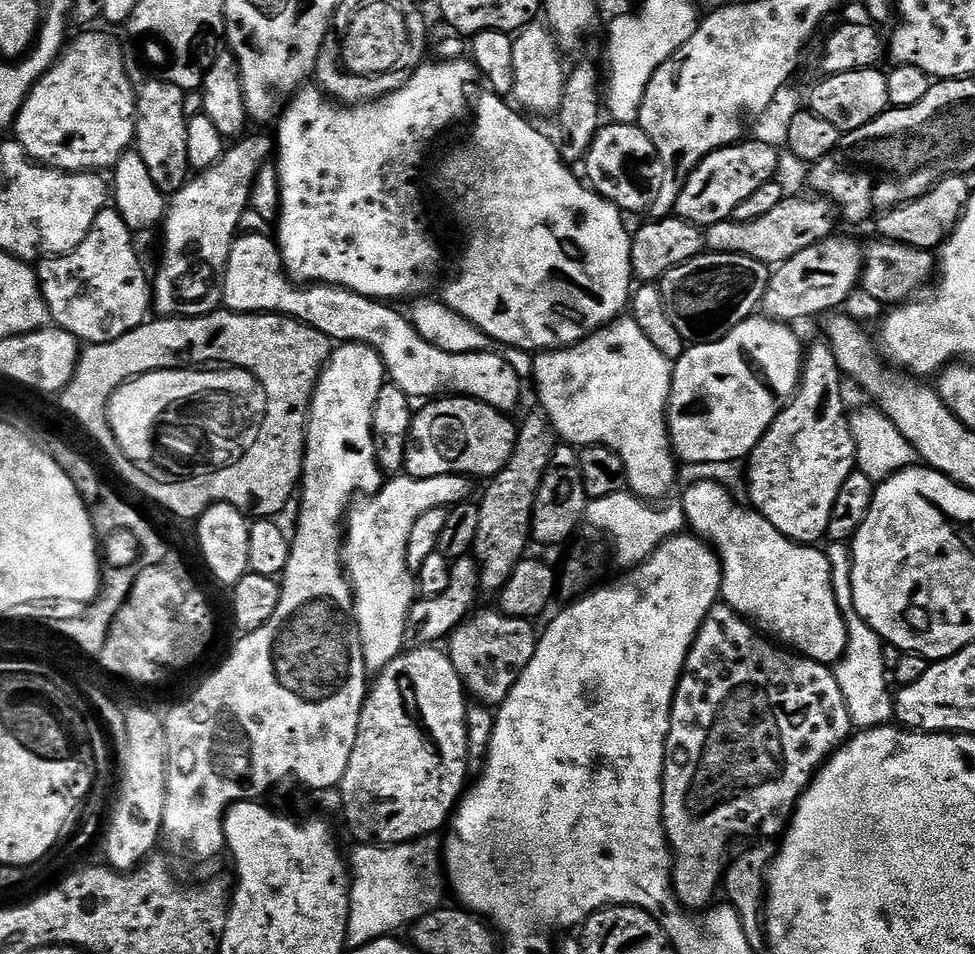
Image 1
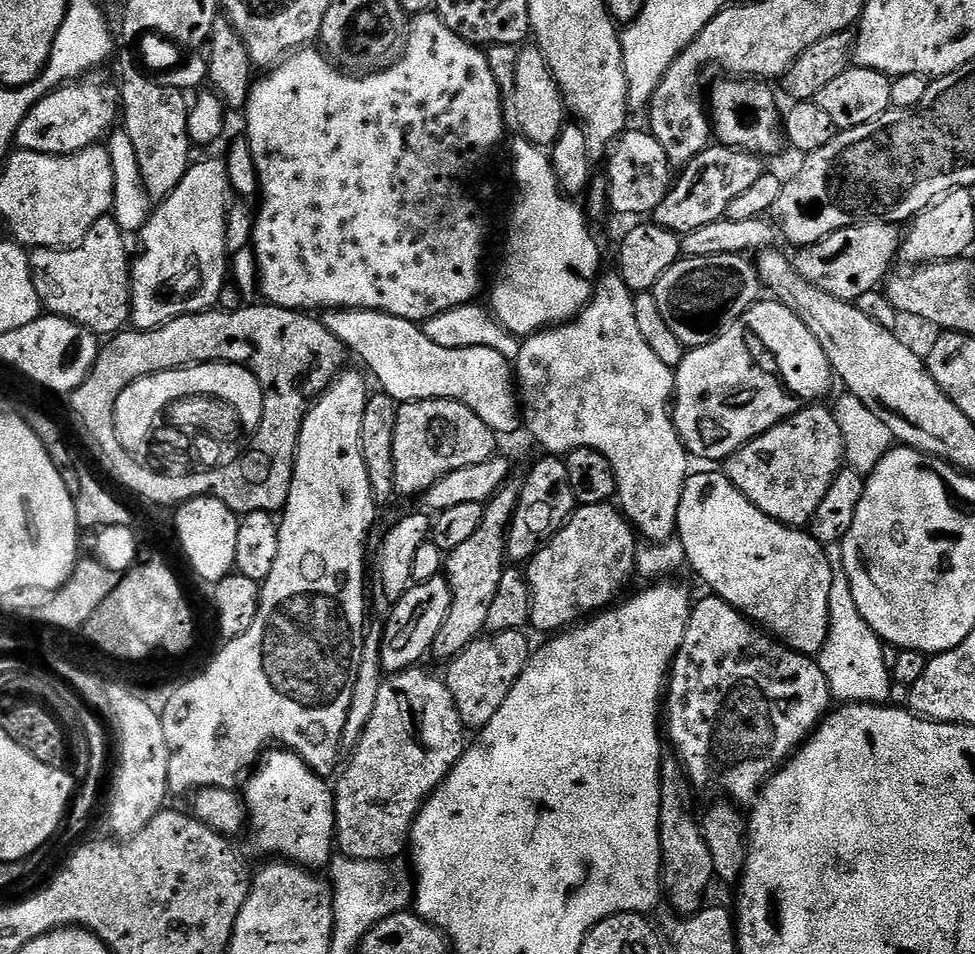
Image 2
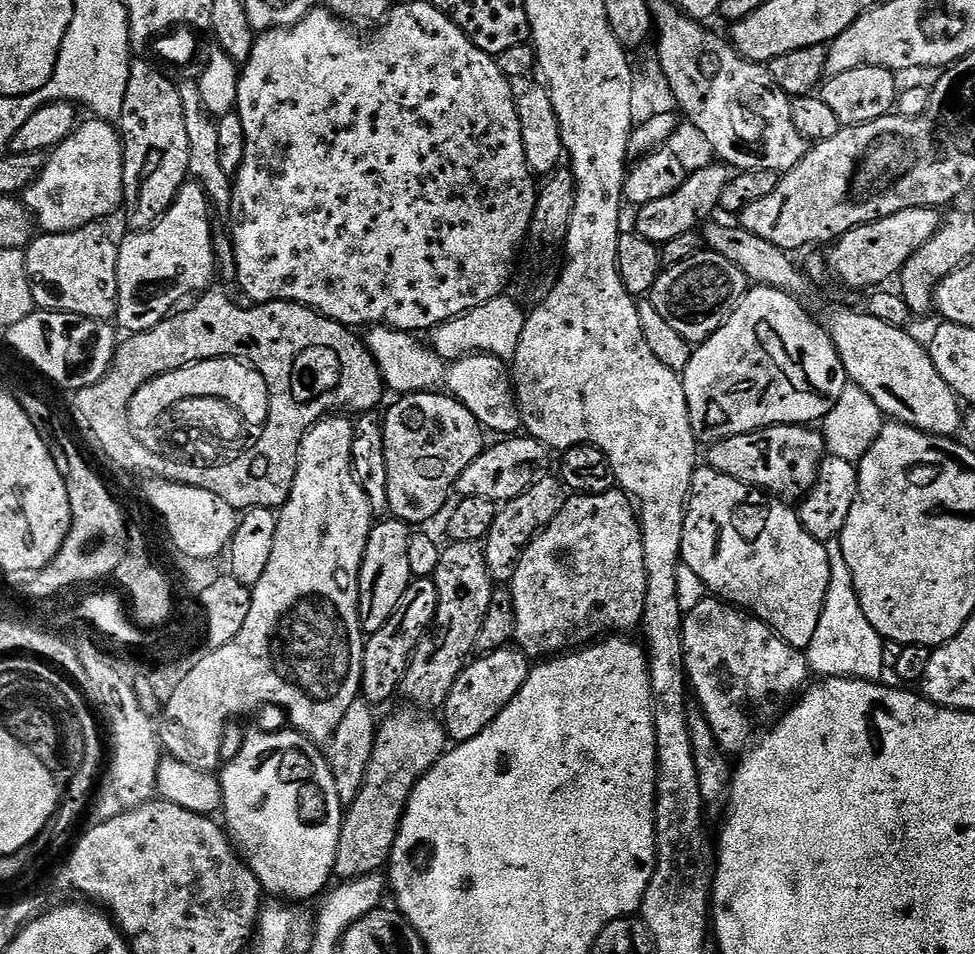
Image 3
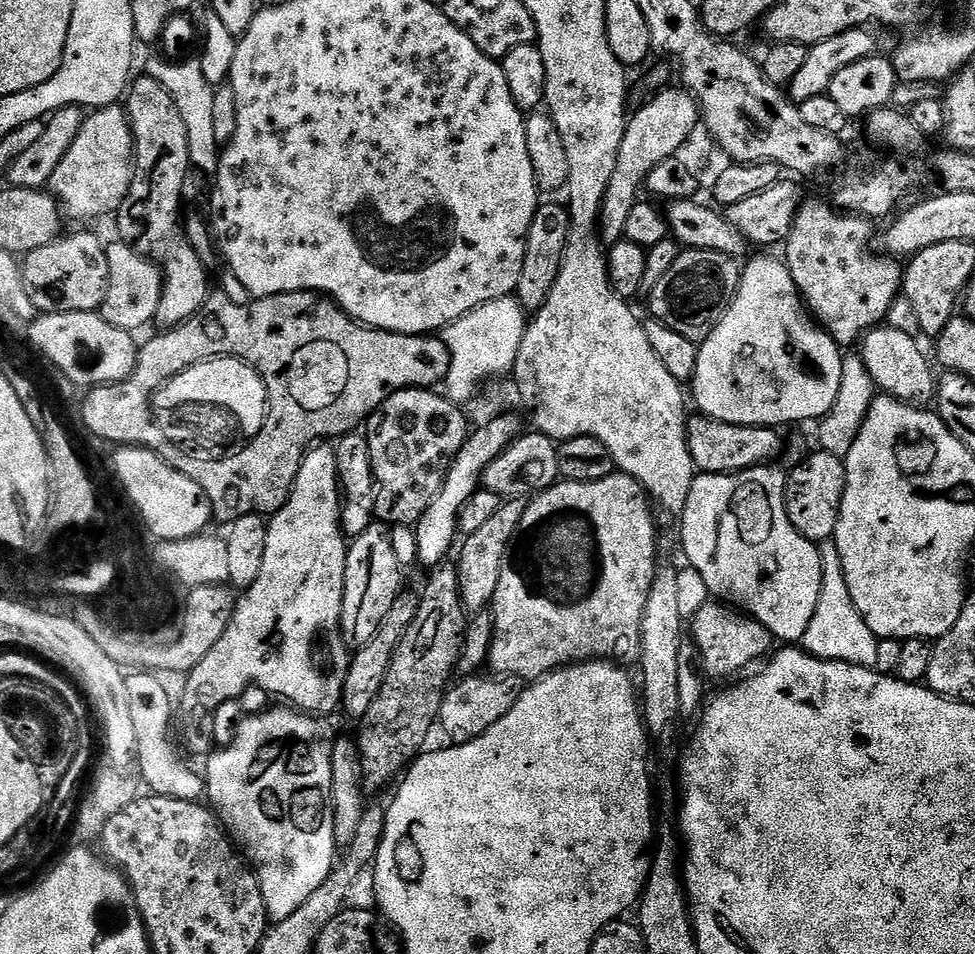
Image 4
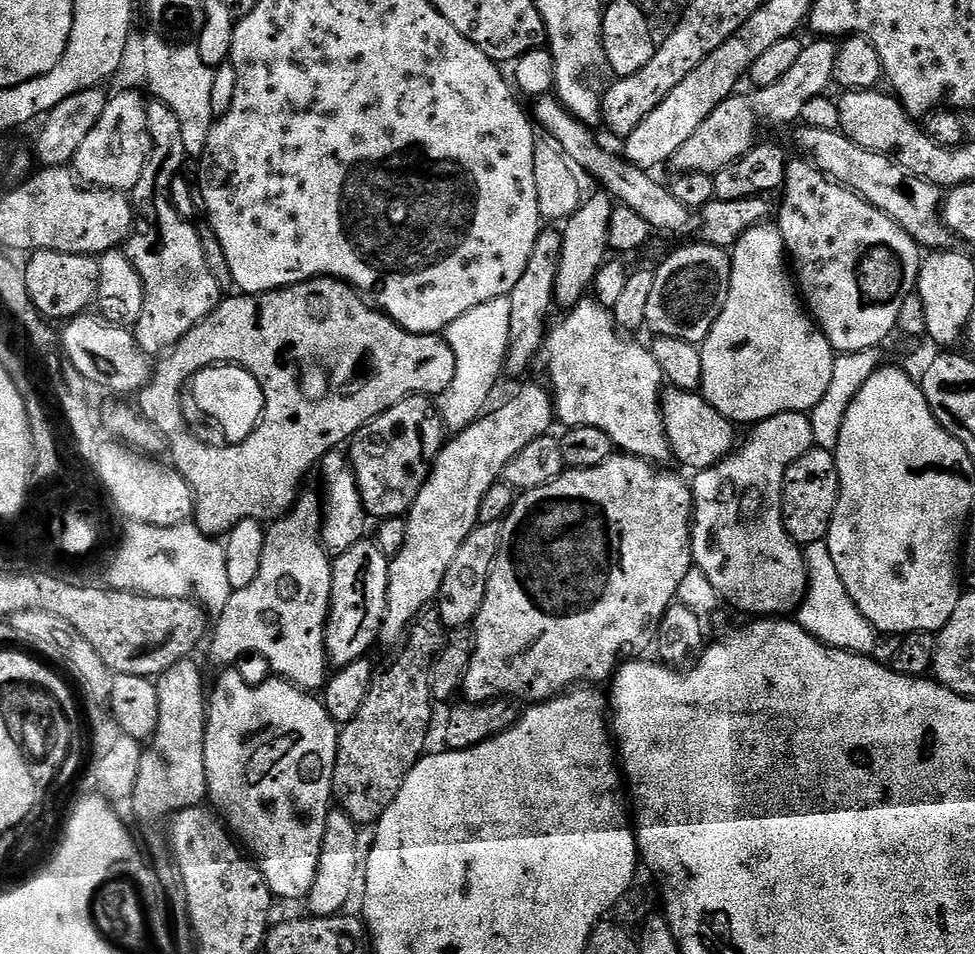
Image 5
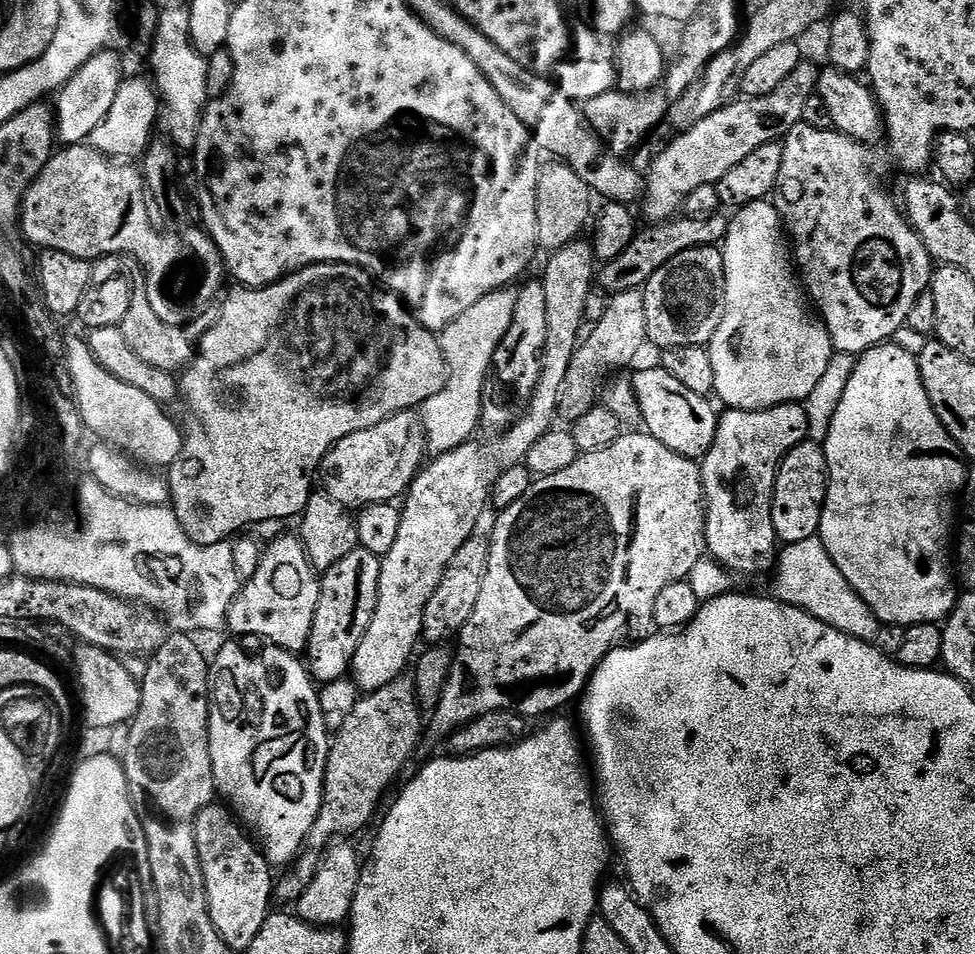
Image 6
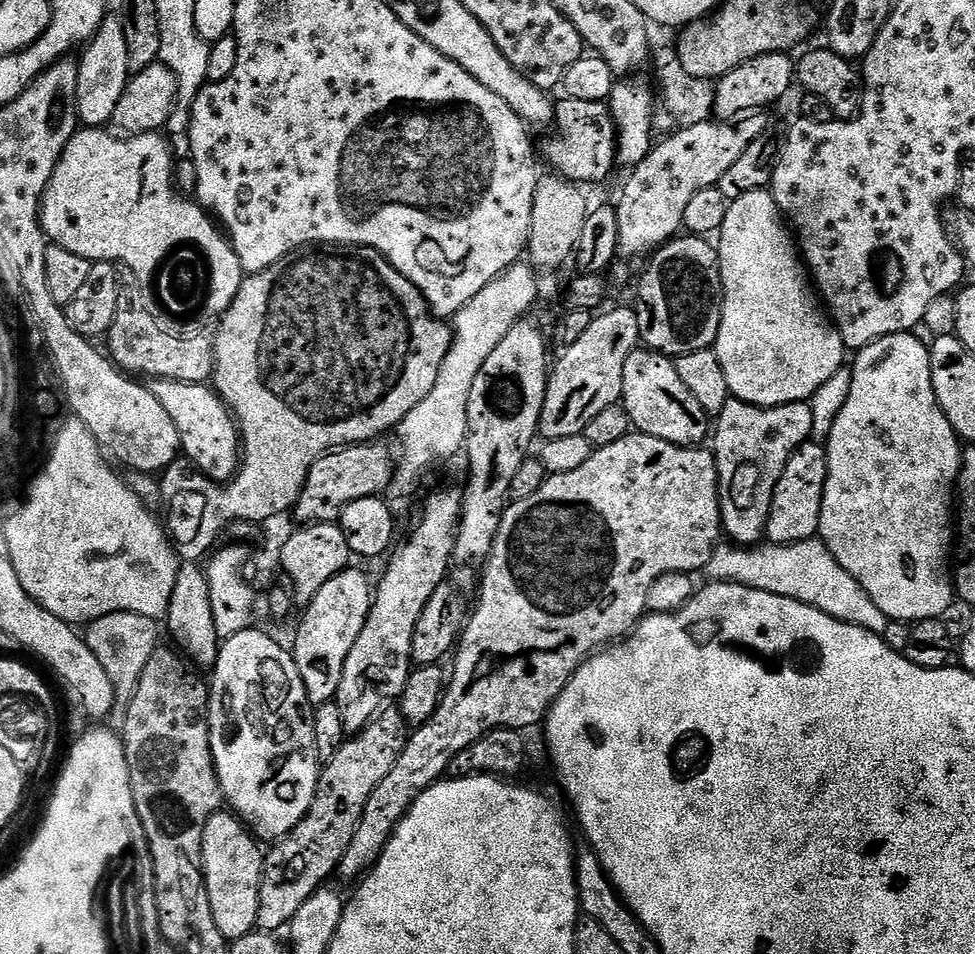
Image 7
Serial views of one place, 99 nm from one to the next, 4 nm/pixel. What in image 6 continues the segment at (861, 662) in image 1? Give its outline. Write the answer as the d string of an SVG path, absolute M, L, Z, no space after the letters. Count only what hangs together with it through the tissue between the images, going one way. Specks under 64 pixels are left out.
M816 536L806 538L806 542L787 545L779 553L774 569L775 576L776 581L770 589L775 599L800 608L842 634L865 642L875 641L878 630L882 627L880 620L872 613L870 606L866 606L863 598L853 590L850 582L846 582L842 570L834 566L834 558L830 558L826 546Z

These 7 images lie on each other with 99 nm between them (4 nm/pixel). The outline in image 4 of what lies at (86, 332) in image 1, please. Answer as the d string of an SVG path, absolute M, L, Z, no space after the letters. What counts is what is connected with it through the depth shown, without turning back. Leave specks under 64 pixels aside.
M76 232L73 236L61 235L46 246L38 246L38 250L27 253L23 257L22 282L30 302L37 313L45 312L94 312L99 309L106 298L108 279L110 278L110 262L105 241L100 241L92 232Z

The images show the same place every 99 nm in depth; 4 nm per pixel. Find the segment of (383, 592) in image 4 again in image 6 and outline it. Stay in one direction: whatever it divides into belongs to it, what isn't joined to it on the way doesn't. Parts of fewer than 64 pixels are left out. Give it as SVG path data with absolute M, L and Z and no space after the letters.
M358 546L346 554L342 562L330 566L320 576L318 610L314 610L314 626L306 649L308 675L317 685L343 680L349 675L358 642L362 642L362 634L370 630L370 618L374 618L374 610L378 606L380 561L381 557Z

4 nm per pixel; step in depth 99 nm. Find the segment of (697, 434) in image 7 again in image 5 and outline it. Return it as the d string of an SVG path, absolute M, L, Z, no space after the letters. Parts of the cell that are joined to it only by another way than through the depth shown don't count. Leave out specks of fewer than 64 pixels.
M669 387L662 396L662 411L668 441L672 446L673 457L681 460L691 470L703 470L720 464L732 455L737 447L737 425L728 420L714 406L710 406L700 392L687 392Z

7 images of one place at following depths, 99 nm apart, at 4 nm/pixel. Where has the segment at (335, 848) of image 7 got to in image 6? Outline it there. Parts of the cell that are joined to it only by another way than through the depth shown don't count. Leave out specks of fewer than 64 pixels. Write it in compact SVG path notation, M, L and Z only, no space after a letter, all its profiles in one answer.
M407 675L399 676L394 682L390 682L386 686L382 686L382 690L374 690L373 692L361 695L359 702L354 706L354 710L350 713L350 718L346 718L346 722L342 722L342 726L338 731L334 733L330 740L330 747L328 749L328 761L326 762L326 774L324 775L324 801L320 807L320 813L318 818L314 822L312 827L312 833L308 835L306 841L306 847L301 851L300 855L296 857L294 861L294 867L284 877L277 879L274 884L274 896L277 901L289 900L289 902L295 902L299 900L300 896L306 890L306 886L310 886L312 879L316 877L316 867L320 865L321 853L333 843L334 838L352 838L355 832L360 832L368 823L372 820L372 815L376 812L376 807L380 804L380 799L388 792L388 787L395 782L400 776L400 771L407 766L412 760L412 755L416 752L416 747L420 744L420 716L422 717L422 709L420 703L416 700L416 687L414 682Z

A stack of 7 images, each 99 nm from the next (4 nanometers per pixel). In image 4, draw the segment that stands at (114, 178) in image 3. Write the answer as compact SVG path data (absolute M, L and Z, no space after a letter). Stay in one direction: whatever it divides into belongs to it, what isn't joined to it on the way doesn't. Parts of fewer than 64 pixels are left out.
M123 107L95 109L85 119L78 132L74 144L70 146L66 156L49 179L47 191L55 196L65 217L72 220L96 220L99 216L111 217L119 212L122 202L132 185L132 170L134 167L134 153L136 142L132 138L132 121L128 119L127 111Z

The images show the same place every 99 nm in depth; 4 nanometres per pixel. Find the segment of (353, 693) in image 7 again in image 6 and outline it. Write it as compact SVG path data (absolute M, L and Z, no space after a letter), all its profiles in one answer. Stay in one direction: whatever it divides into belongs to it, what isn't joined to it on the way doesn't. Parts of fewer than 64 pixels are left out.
M577 238L571 240L566 246L555 249L551 253L552 256L548 260L548 265L544 268L544 276L542 275L542 283L546 290L546 346L542 350L542 358L540 359L540 381L532 395L530 406L525 410L524 417L516 423L512 428L507 428L506 431L493 435L493 440L480 440L473 438L468 443L458 446L454 450L450 450L446 454L429 459L427 463L421 467L419 474L414 478L414 482L402 500L402 507L400 508L400 521L398 522L398 539L394 542L394 546L390 546L390 550L386 553L380 561L380 577L378 578L378 606L374 610L374 618L370 618L370 630L366 630L366 634L362 634L362 642L358 642L358 650L352 659L352 666L350 669L351 679L356 681L357 688L361 693L367 694L374 690L382 690L382 686L386 686L390 682L394 682L399 676L405 675L406 669L409 667L410 661L413 659L414 653L417 651L416 643L421 643L422 640L422 614L426 610L426 602L430 602L430 598L434 594L434 590L438 590L438 586L444 577L444 571L450 566L450 558L454 558L454 554L458 554L458 549L461 548L462 542L466 542L477 531L476 528L480 524L480 515L484 512L484 507L487 509L490 504L490 497L492 495L492 484L506 471L512 464L522 464L527 461L530 454L530 446L534 446L534 442L538 442L538 438L542 438L542 434L553 431L554 425L557 423L558 417L556 411L558 410L558 402L562 394L562 386L566 382L566 374L570 370L570 362L574 358L576 349L579 348L581 342L582 331L580 327L586 324L584 318L583 307L586 305L587 295L594 291L594 281L598 276L598 261L596 255L592 253L591 243L587 239Z

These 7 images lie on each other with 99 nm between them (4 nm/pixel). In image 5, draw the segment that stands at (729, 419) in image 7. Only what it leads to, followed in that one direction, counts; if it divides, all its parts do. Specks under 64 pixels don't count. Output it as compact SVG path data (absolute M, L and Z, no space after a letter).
M783 412L782 414L774 414L774 418L766 418L760 421L749 432L752 433L749 434L748 441L745 444L743 441L733 451L732 455L727 456L720 464L715 464L712 468L697 471L695 473L696 481L694 479L691 481L693 506L692 558L695 567L700 568L702 574L706 574L706 578L710 578L710 586L714 586L714 590L725 605L733 604L738 611L749 612L749 617L752 618L784 618L799 609L800 603L804 601L804 596L808 592L808 564L804 560L804 548L790 538L790 534L784 525L784 515L782 514L784 479L786 478L786 470L790 470L790 466L794 466L794 462L798 462L798 458L802 458L802 454L806 454L814 447L814 426L809 413Z

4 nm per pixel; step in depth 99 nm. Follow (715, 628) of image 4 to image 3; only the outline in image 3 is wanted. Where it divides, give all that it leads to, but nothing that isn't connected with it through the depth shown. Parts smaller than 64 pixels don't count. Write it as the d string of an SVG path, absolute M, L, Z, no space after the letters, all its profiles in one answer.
M705 598L687 609L684 672L695 703L701 704L697 705L725 753L739 753L756 724L771 725L805 691L810 677L808 657L801 649L792 648L755 616L719 598Z

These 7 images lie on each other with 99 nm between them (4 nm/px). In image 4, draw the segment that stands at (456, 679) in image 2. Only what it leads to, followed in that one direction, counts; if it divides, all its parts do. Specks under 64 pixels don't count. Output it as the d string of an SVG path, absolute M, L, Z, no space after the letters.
M477 674L457 679L442 698L438 728L439 731L442 730L449 736L452 744L474 742L474 738L486 734L486 730L490 730L494 722L506 718L506 714L510 714L510 710L513 709L514 702L522 698L526 684L520 677L499 674L484 675Z

